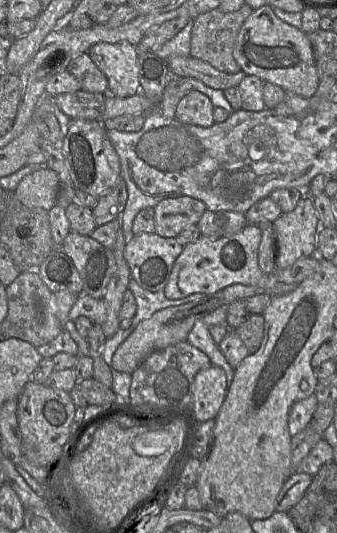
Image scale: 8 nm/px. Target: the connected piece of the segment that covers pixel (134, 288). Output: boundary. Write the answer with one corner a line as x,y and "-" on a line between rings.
131,276
128,284
137,302
137,311
132,318
131,324
139,324
142,320
150,318
155,312
172,306
178,306
191,301
202,299
204,293
194,293
181,299
168,299
164,293
164,290
158,292
151,292
141,287

